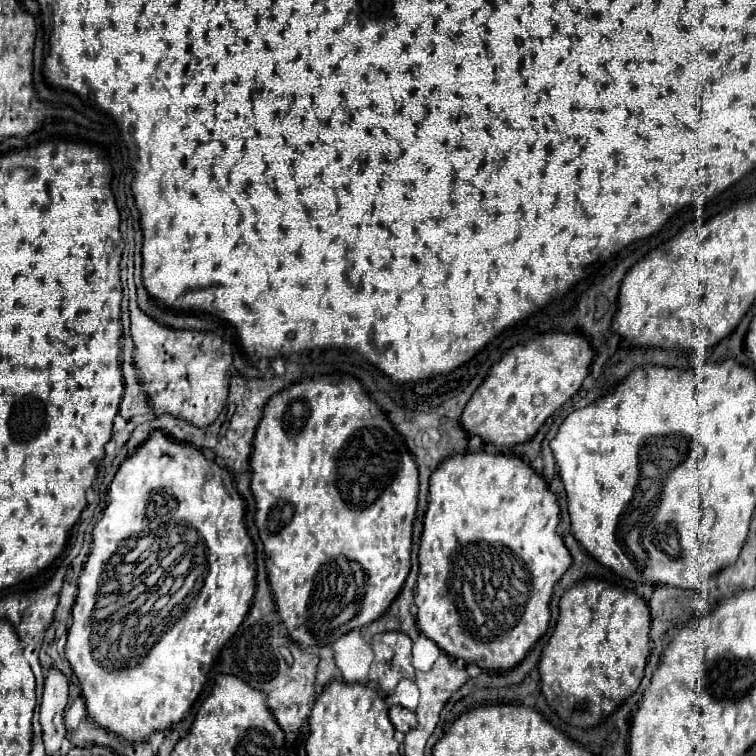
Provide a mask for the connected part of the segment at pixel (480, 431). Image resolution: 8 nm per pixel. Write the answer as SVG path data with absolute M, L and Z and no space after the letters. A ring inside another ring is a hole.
M547 332L537 340L517 344L493 364L485 382L467 402L461 414L463 428L467 428L471 436L479 436L483 442L495 446L529 442L543 422L577 394L589 374L593 356L591 342L581 334Z

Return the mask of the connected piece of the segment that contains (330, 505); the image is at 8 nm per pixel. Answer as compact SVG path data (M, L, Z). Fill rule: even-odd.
M311 380L311 382L297 382L275 394L265 408L263 420L259 422L259 428L255 432L253 440L253 454L251 454L251 492L257 502L255 512L255 524L259 530L259 536L265 544L265 564L269 572L269 584L275 596L279 618L283 620L291 640L299 644L301 648L307 646L333 646L333 642L361 626L371 624L383 612L389 610L393 600L399 596L407 572L411 570L411 536L413 536L413 520L417 510L417 494L419 494L419 472L415 466L415 460L411 458L411 452L407 452L407 446L403 446L401 436L395 432L395 428L389 424L387 416L375 406L375 402L369 400L367 394L363 394L357 380ZM283 502L289 506L283 510Z

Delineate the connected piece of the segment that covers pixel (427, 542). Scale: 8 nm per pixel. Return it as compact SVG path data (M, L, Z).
M461 454L453 456L451 460L443 462L433 474L431 474L431 488L429 488L429 508L425 514L423 524L423 536L421 536L421 548L419 548L419 578L417 578L417 592L415 592L415 606L417 606L417 624L419 632L431 638L447 656L455 660L463 660L465 664L477 664L483 670L511 670L515 668L527 652L533 648L533 644L547 632L549 620L551 620L551 596L555 584L561 580L561 576L571 566L571 554L563 544L563 538L557 534L559 526L559 506L557 498L549 492L547 482L521 458L511 456L505 458L501 454Z

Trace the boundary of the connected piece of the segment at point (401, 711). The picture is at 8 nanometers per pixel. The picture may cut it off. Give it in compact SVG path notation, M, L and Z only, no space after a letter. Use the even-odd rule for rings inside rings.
M399 704L389 706L389 718L391 718L393 726L395 726L399 732L403 732L403 734L407 734L409 730L413 730L415 724L417 724L415 714L413 714L411 710L407 710L407 708L401 708Z

